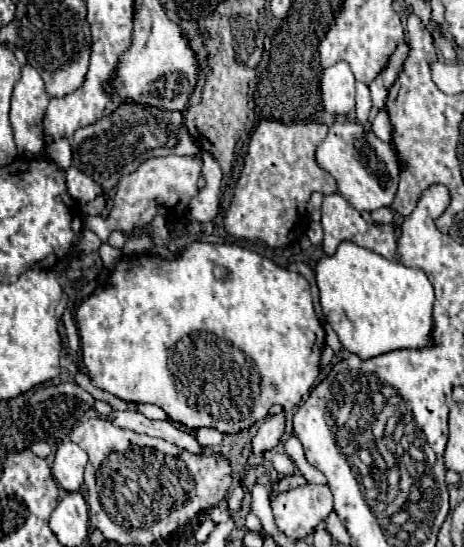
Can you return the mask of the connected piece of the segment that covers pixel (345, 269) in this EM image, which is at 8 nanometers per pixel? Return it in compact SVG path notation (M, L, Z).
M343 241L335 255L323 255L315 263L323 321L333 327L343 349L371 359L395 349L419 349L431 345L433 287L421 269L383 259L357 243Z

